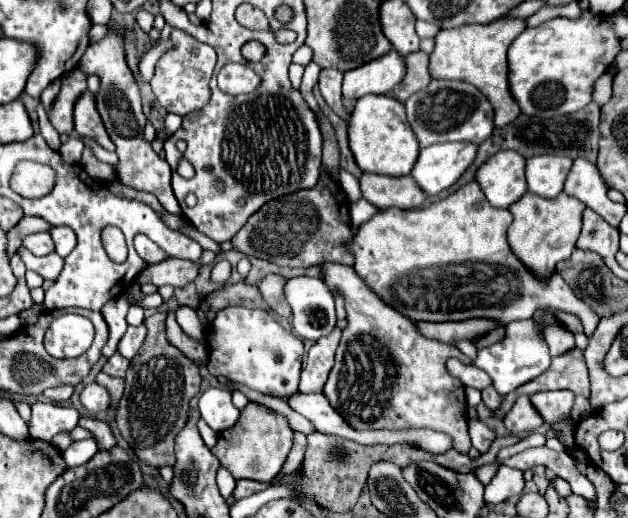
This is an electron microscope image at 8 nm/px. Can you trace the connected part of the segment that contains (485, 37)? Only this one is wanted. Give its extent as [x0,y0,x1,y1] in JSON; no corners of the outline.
[429,18,525,128]

